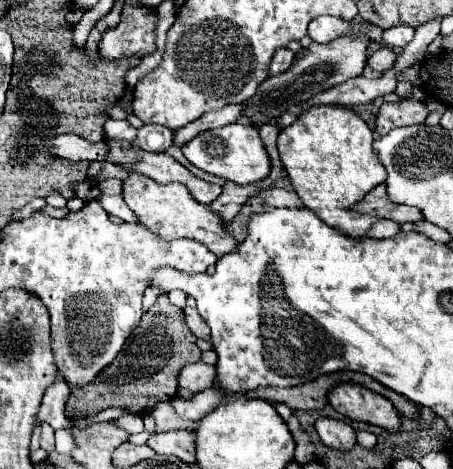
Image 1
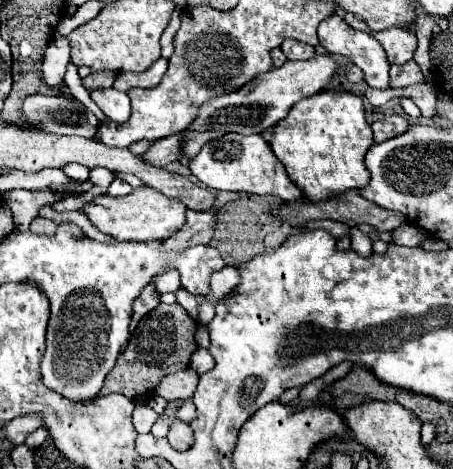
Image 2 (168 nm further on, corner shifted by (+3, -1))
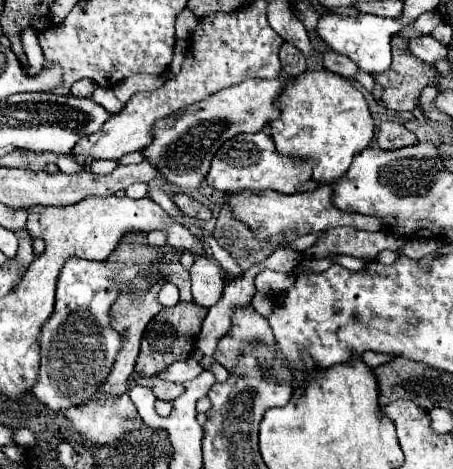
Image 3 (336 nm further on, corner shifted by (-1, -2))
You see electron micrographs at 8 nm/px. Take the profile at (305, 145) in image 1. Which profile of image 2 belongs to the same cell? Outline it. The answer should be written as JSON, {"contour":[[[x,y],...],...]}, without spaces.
{"contour":[[[326,89],[298,101],[286,119],[276,123],[270,147],[286,167],[290,181],[298,185],[310,203],[318,203],[370,183],[364,155],[372,143],[372,129],[364,121],[362,99],[342,89]]]}

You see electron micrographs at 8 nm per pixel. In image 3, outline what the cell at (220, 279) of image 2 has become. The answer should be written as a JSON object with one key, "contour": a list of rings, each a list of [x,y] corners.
{"contour":[[[262,270],[256,276],[256,290],[264,292],[266,296],[278,296],[284,292],[284,288],[290,288],[296,282],[296,276],[292,272],[274,272],[274,270]]]}

